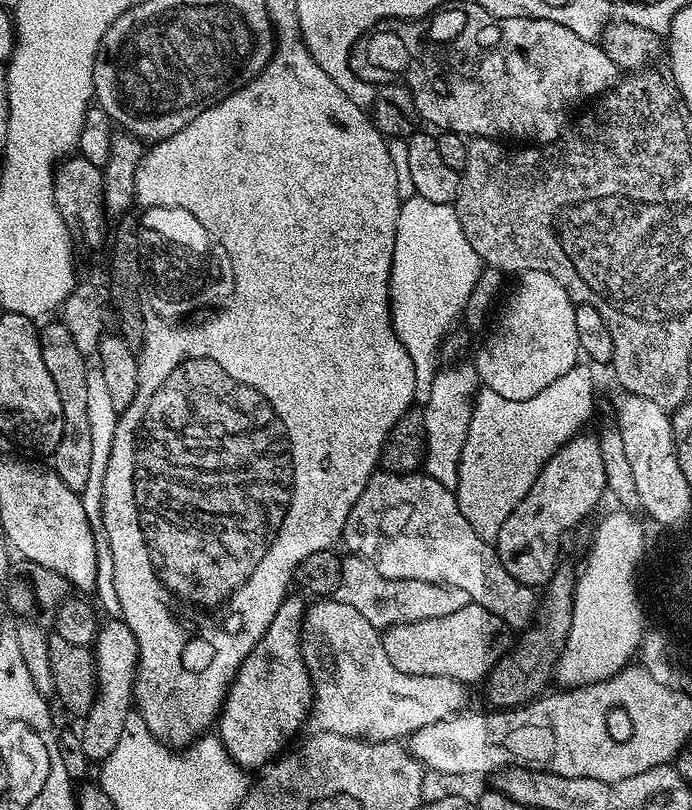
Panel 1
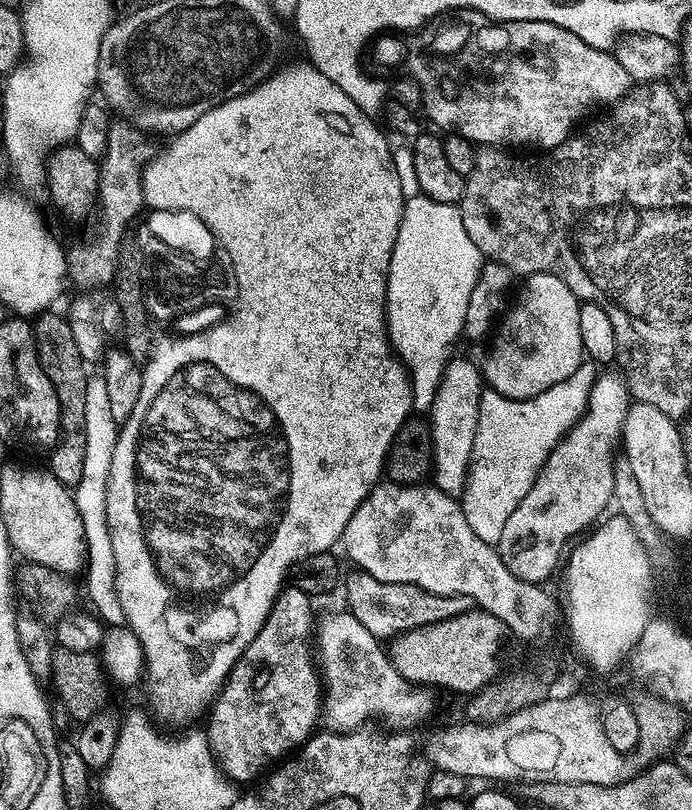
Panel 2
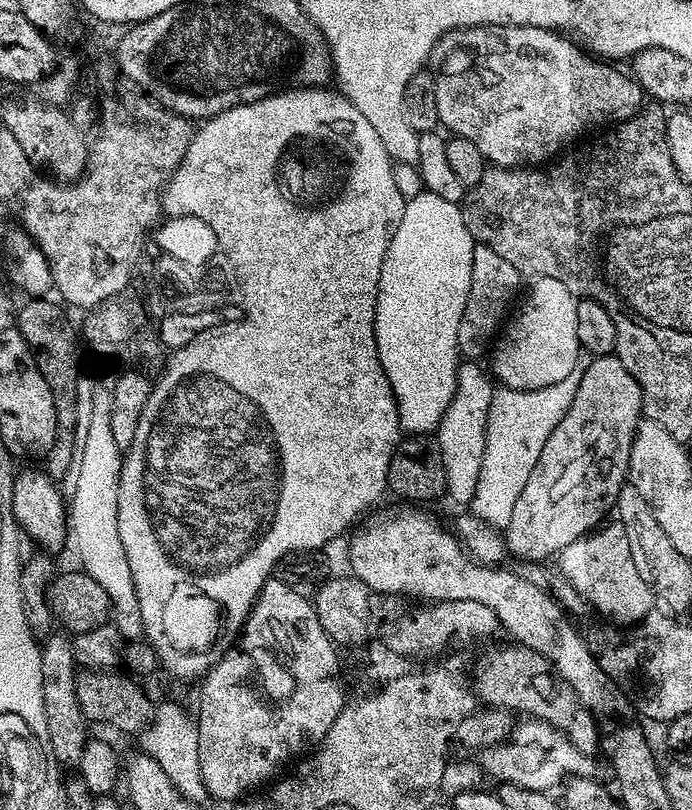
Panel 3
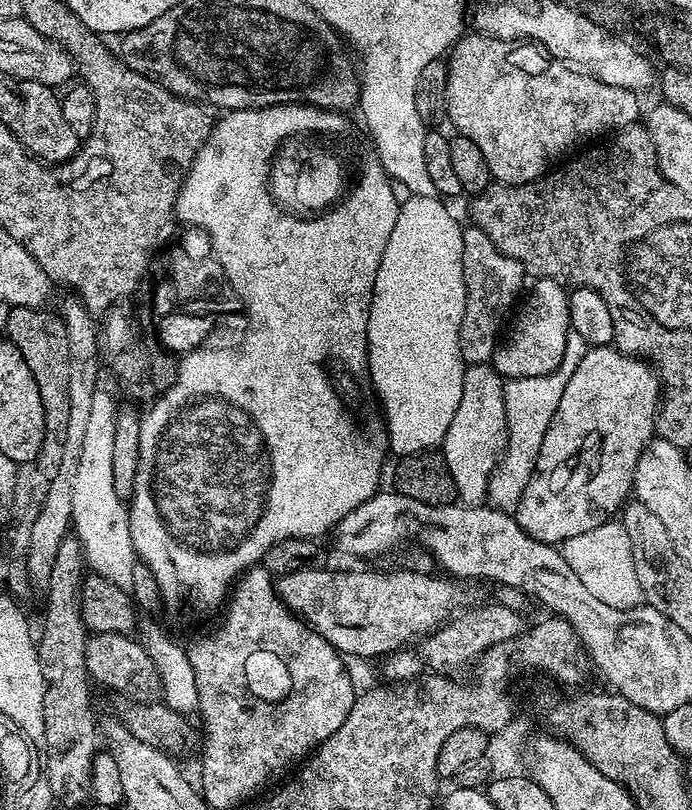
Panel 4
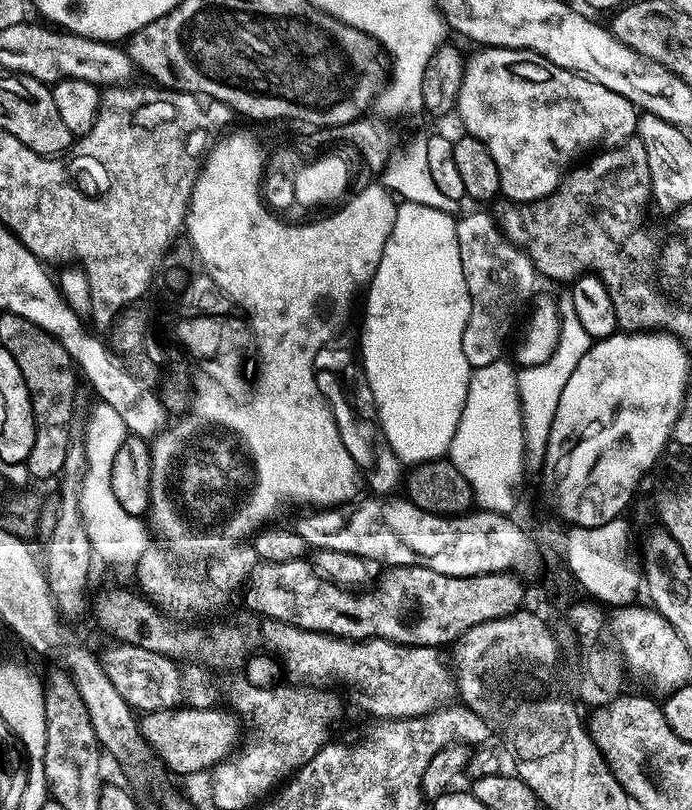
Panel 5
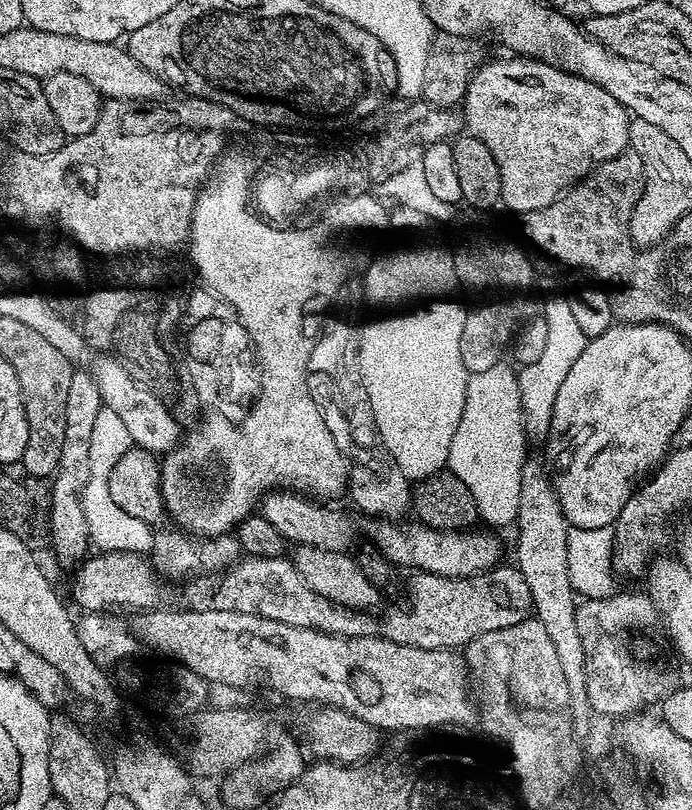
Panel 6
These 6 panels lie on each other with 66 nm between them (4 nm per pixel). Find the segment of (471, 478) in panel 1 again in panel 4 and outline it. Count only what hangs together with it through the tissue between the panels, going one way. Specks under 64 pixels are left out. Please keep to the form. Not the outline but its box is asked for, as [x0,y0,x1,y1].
[488,331,589,513]

